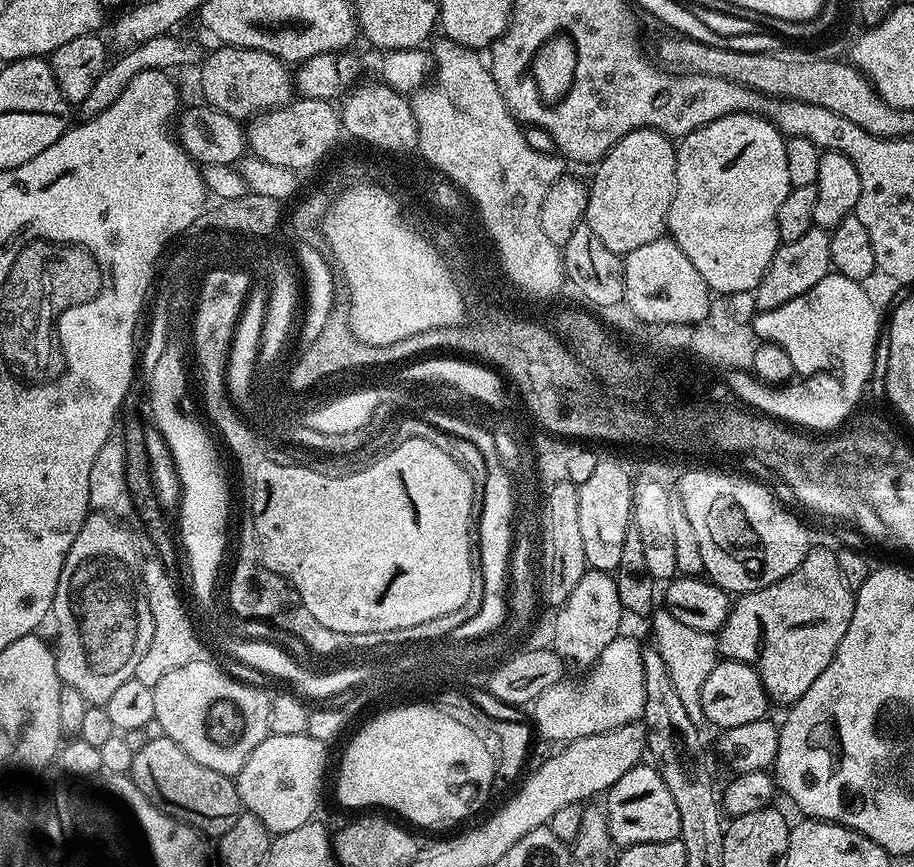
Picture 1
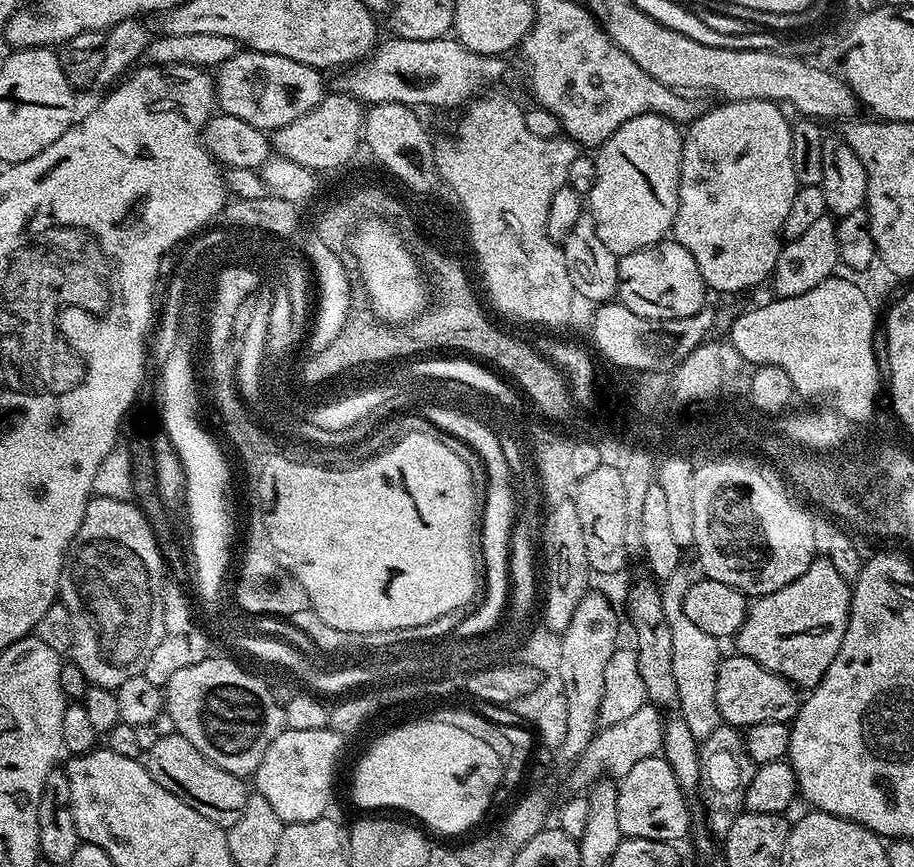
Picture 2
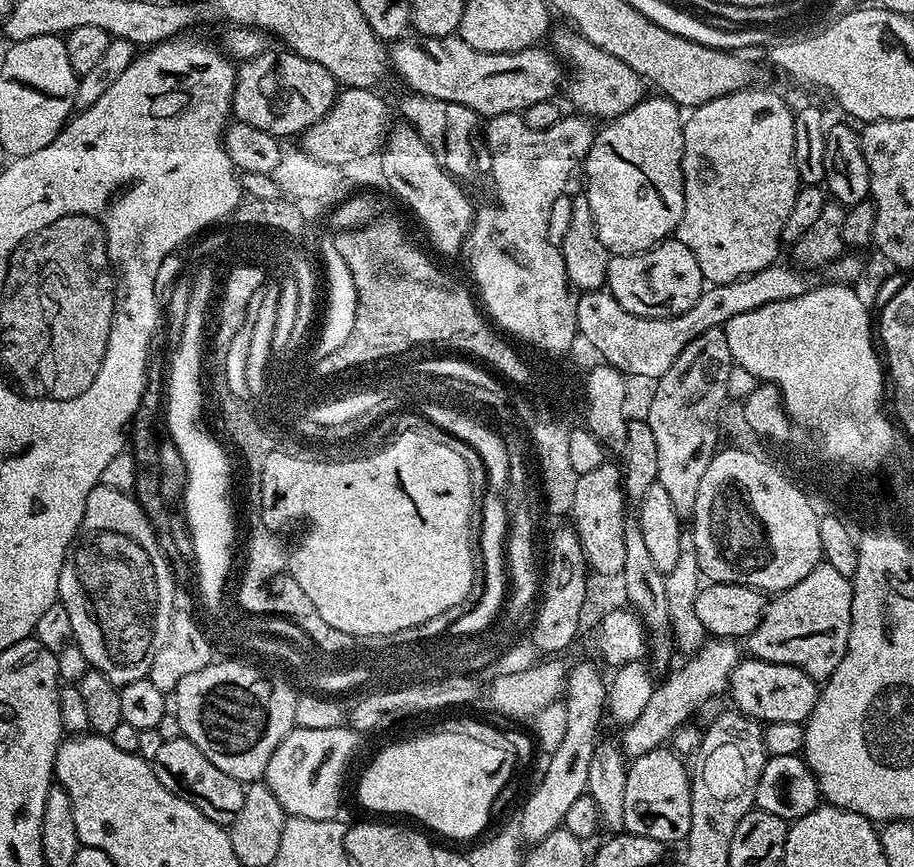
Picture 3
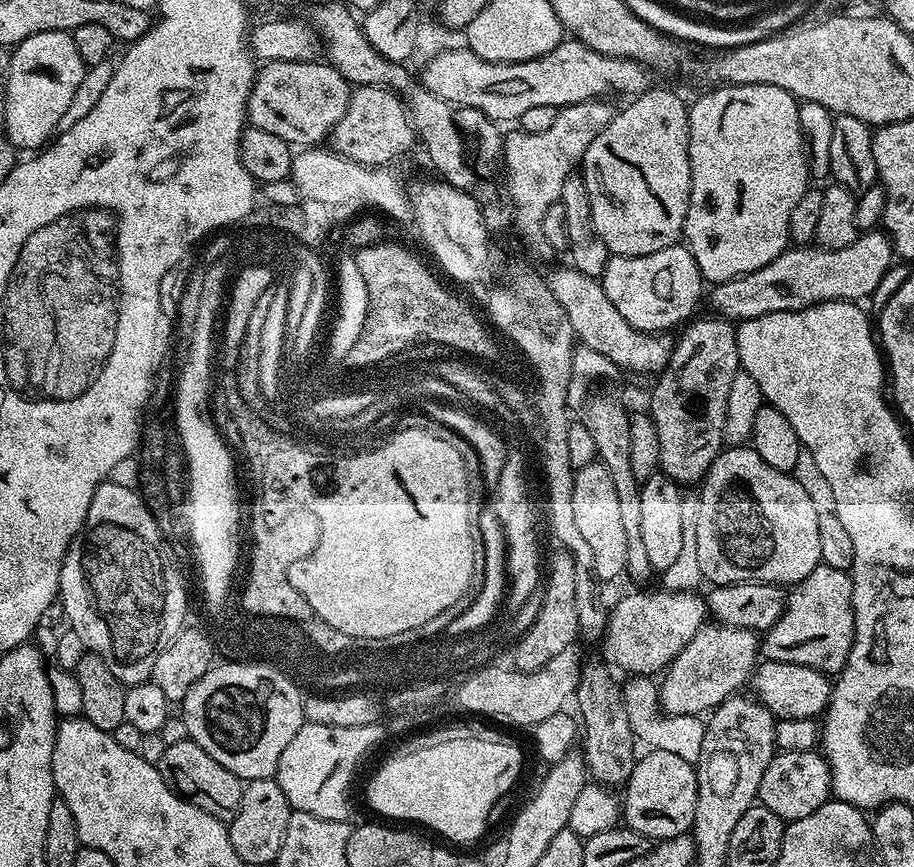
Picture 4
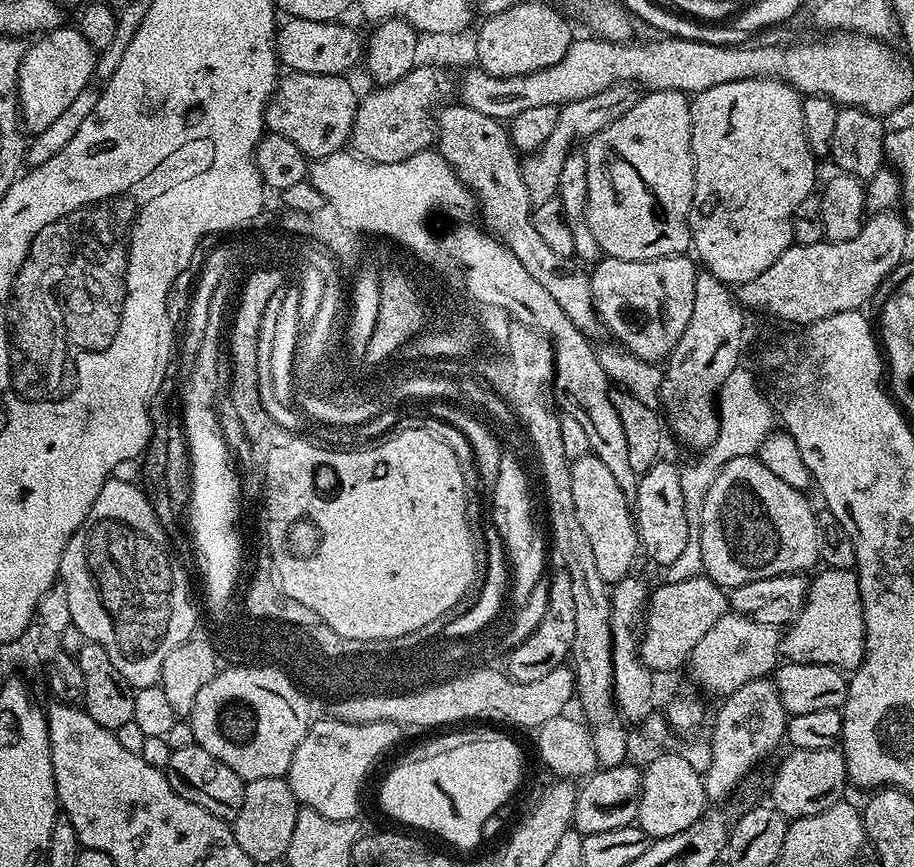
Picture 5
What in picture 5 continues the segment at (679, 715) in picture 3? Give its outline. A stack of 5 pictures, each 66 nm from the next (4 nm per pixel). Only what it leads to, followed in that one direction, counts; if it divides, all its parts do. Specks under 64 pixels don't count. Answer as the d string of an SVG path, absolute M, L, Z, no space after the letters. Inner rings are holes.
M726 614L718 618L718 622L706 630L698 646L694 646L688 655L686 672L716 698L729 696L738 690L738 686L746 686L746 682L762 680L775 673L782 656L781 639L781 633L773 625L758 622L753 616Z

